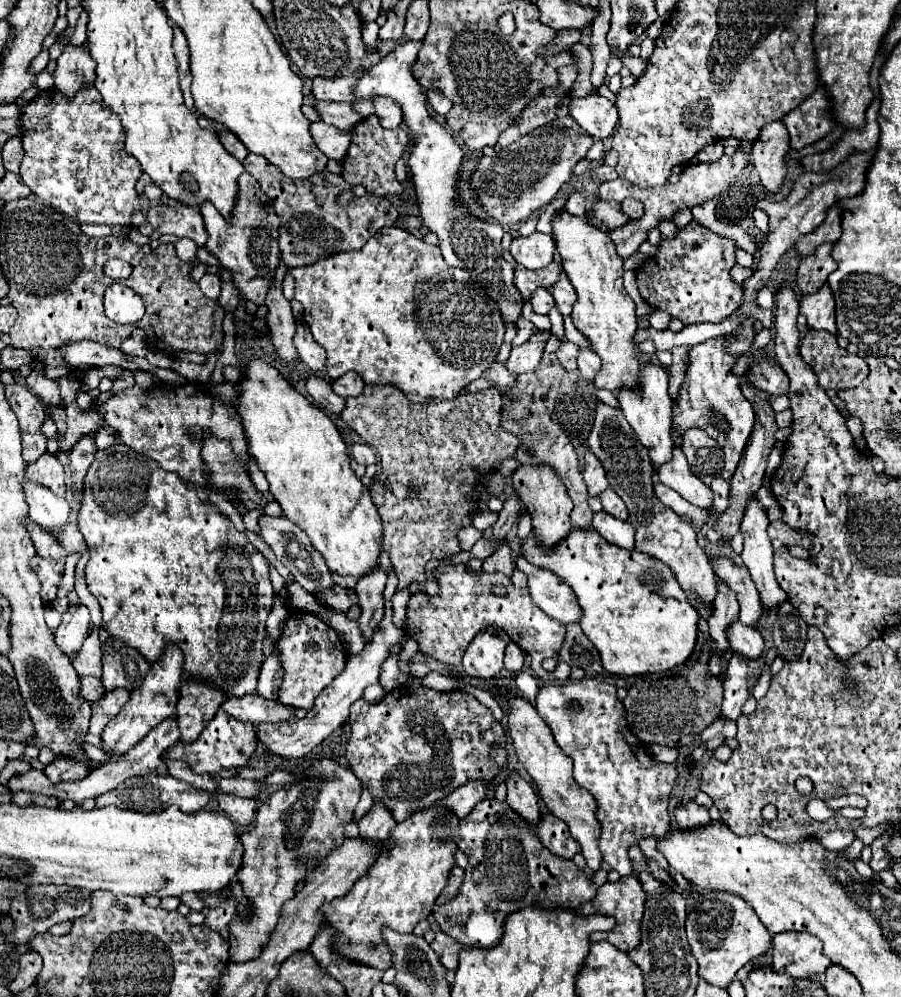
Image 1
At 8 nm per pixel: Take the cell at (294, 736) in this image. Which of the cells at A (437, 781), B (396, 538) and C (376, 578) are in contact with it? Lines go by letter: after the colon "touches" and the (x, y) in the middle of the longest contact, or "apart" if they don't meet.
A: touches (350, 709)
B: touches (392, 617)
C: touches (378, 623)

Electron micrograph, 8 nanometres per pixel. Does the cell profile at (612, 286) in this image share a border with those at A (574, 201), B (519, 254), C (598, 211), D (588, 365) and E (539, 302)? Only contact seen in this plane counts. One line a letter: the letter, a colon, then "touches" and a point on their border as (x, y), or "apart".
A: touches (573, 213)
B: touches (554, 241)
C: touches (597, 224)
D: touches (601, 363)
E: apart

